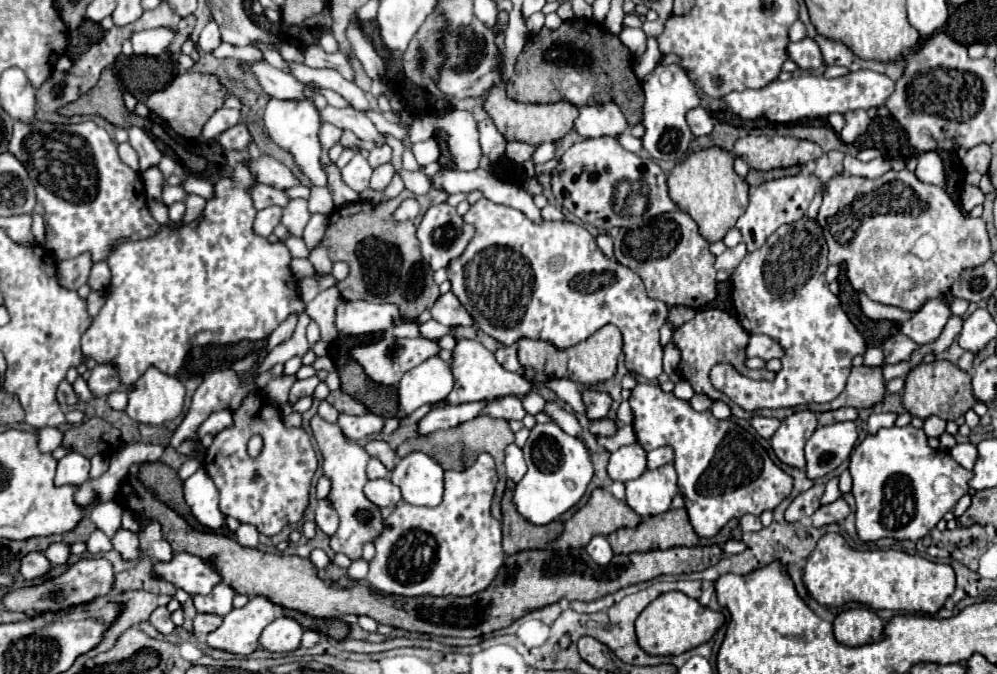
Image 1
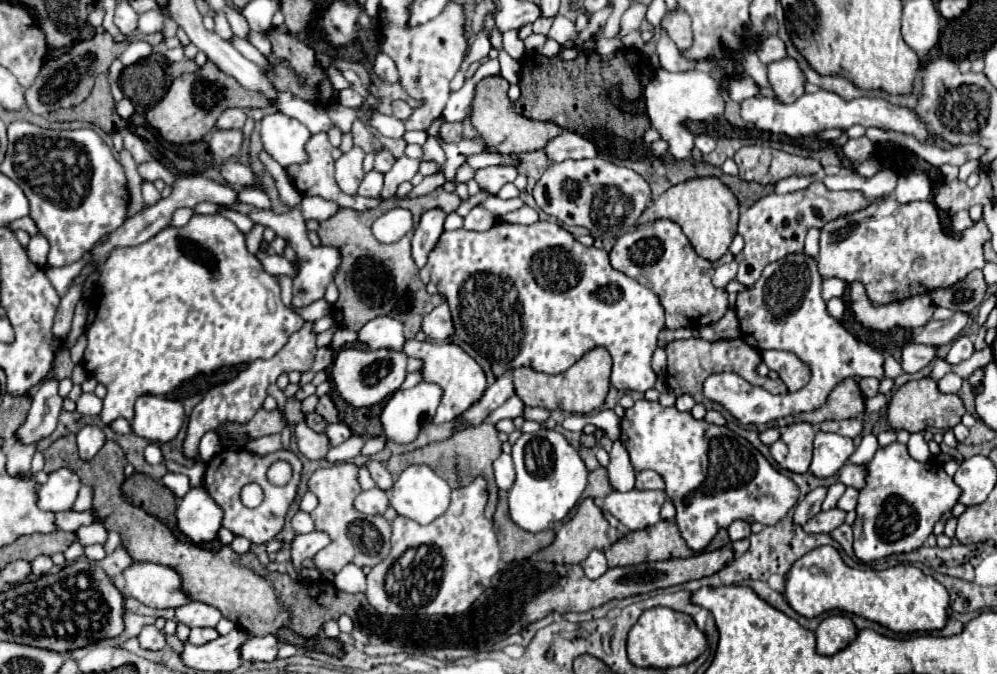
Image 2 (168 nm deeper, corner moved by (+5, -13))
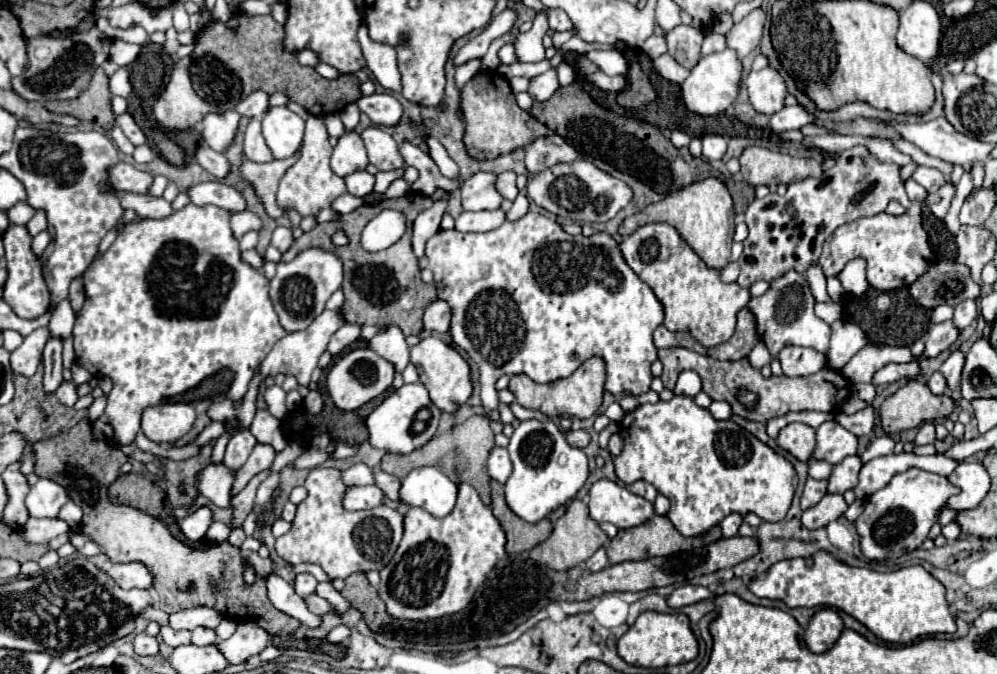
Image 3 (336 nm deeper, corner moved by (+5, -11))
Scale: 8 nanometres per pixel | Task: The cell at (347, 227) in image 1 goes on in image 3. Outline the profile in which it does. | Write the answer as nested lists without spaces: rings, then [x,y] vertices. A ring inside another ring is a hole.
[[[409,192],[403,198],[365,204],[365,206],[353,210],[351,214],[345,214],[339,222],[325,222],[325,224],[319,224],[315,230],[305,232],[283,254],[283,262],[293,260],[299,254],[299,250],[307,250],[307,248],[323,248],[323,250],[333,252],[337,258],[341,258],[343,272],[345,272],[343,286],[341,286],[343,292],[345,292],[345,304],[343,304],[341,312],[345,314],[347,322],[359,324],[359,326],[365,326],[365,324],[391,326],[391,324],[395,324],[395,326],[399,326],[403,330],[405,336],[419,334],[423,330],[421,314],[431,302],[437,300],[437,290],[435,290],[433,284],[429,284],[429,286],[425,284],[425,290],[423,290],[423,282],[421,282],[421,276],[419,276],[419,262],[417,262],[417,256],[411,250],[411,224],[415,220],[415,216],[421,210],[431,208],[431,204],[433,204],[431,198],[427,198],[423,194],[413,194],[413,192]],[[385,208],[403,210],[403,214],[407,218],[407,232],[401,236],[401,240],[395,246],[391,246],[387,250],[365,252],[361,248],[361,244],[359,244],[361,230],[367,226],[369,220],[373,220]],[[335,230],[343,230],[349,236],[349,246],[337,248],[337,246],[331,244],[331,234]],[[407,294],[409,294],[409,298],[407,298]],[[405,300],[407,300],[407,304],[405,304]]]

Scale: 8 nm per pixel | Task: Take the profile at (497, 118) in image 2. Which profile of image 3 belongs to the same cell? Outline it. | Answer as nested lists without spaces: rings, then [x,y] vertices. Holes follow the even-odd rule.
[[[497,70],[477,72],[463,88],[459,96],[459,106],[465,122],[463,144],[473,160],[493,160],[499,154],[509,154],[515,148],[527,146],[533,138],[553,134],[545,124],[535,120],[529,112],[521,110],[509,88],[509,82]]]

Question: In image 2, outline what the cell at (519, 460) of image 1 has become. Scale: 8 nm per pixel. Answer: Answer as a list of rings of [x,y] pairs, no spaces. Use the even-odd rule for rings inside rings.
[[[501,454],[495,462],[493,462],[493,468],[495,468],[495,480],[497,480],[497,486],[501,490],[509,490],[513,484],[515,484],[515,468],[513,468],[513,460],[509,454]]]

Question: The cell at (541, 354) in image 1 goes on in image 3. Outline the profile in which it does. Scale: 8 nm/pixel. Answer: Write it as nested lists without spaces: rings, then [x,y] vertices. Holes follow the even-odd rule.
[[[589,358],[585,360],[569,378],[549,382],[549,384],[537,384],[525,374],[517,374],[509,382],[509,390],[513,392],[515,400],[529,410],[539,410],[543,416],[569,416],[569,418],[591,418],[603,400],[603,384],[605,384],[605,362],[601,358]]]

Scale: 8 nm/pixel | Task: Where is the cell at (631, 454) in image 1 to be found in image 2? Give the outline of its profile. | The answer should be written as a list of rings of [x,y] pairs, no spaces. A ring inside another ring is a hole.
[[[615,442],[611,452],[611,464],[607,466],[609,472],[609,484],[613,490],[627,492],[635,488],[635,468],[629,460],[629,454],[621,442]]]

